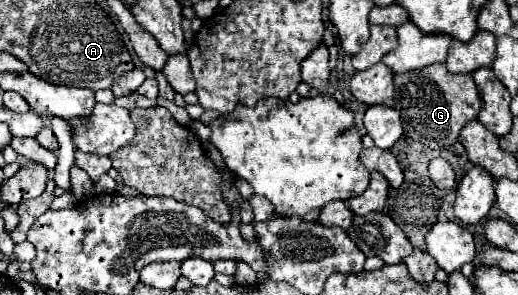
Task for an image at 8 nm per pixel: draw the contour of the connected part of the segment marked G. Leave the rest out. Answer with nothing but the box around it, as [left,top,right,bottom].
[394,62,482,150]

